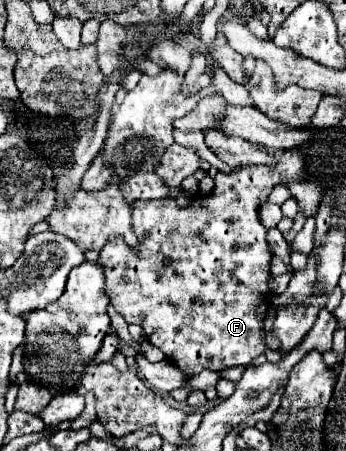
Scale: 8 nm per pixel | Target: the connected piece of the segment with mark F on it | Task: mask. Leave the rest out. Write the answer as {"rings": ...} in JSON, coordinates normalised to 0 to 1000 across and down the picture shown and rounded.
{"rings":[[[789,330],[795,344],[806,344],[806,361],[795,361],[795,370],[685,370],[668,384],[627,384],[621,388],[621,415],[604,432],[564,432],[552,441],[546,455],[517,459],[506,450],[506,441],[454,441],[454,446],[390,446],[379,455],[379,499],[384,512],[402,530],[402,548],[396,557],[367,548],[367,539],[355,539],[355,530],[321,530],[303,539],[303,548],[292,552],[292,570],[286,579],[303,592],[303,614],[309,614],[309,654],[321,663],[321,676],[332,681],[332,690],[373,716],[373,721],[402,721],[419,738],[419,747],[460,769],[483,800],[494,800],[500,809],[512,809],[529,827],[540,831],[564,831],[581,827],[587,818],[610,818],[610,823],[645,823],[679,809],[725,809],[725,800],[754,787],[772,769],[766,756],[754,747],[760,734],[760,707],[766,694],[777,685],[777,583],[783,583],[783,557],[772,543],[772,508],[760,503],[754,486],[749,486],[749,463],[754,455],[772,446],[772,432],[783,428],[783,419],[818,401],[876,401],[882,397],[882,379],[876,379],[876,344],[864,344],[858,330]]]}

